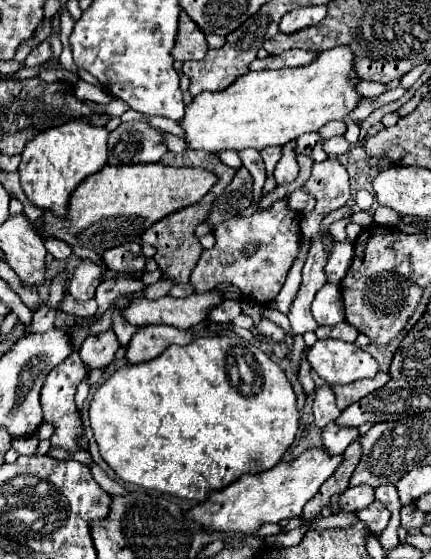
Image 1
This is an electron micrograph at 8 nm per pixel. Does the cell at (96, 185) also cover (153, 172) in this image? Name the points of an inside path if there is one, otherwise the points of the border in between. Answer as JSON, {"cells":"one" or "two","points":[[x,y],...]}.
{"cells":"one","points":[[105,188]]}

